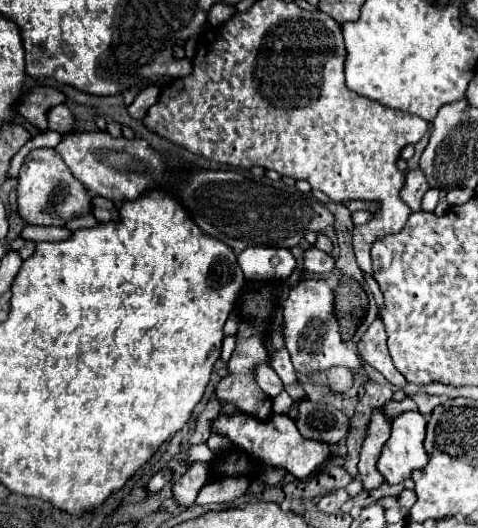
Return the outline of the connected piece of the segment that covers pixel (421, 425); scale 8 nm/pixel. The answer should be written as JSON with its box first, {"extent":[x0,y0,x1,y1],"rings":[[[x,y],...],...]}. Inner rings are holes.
{"extent":[377,413,427,485],"rings":[[[401,413],[393,421],[393,433],[383,447],[377,469],[389,485],[403,483],[415,469],[427,465],[423,447],[427,421],[421,413]]]}

